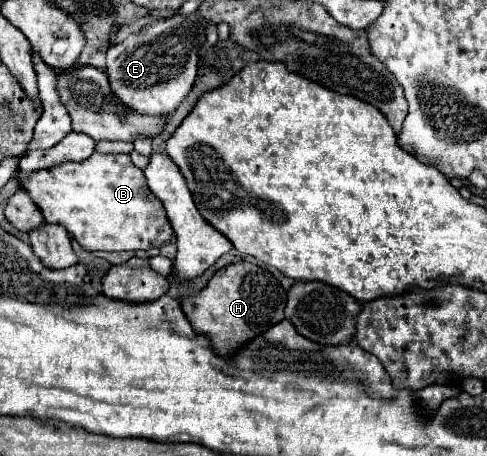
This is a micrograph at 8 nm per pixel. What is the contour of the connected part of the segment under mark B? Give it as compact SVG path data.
M95 151L81 163L63 163L33 175L21 173L19 179L21 185L29 191L31 199L43 211L45 223L63 225L85 251L147 251L151 247L167 245L173 237L173 229L163 211L163 205L159 199L155 199L155 195L151 195L143 171L131 163L129 155L103 155Z

